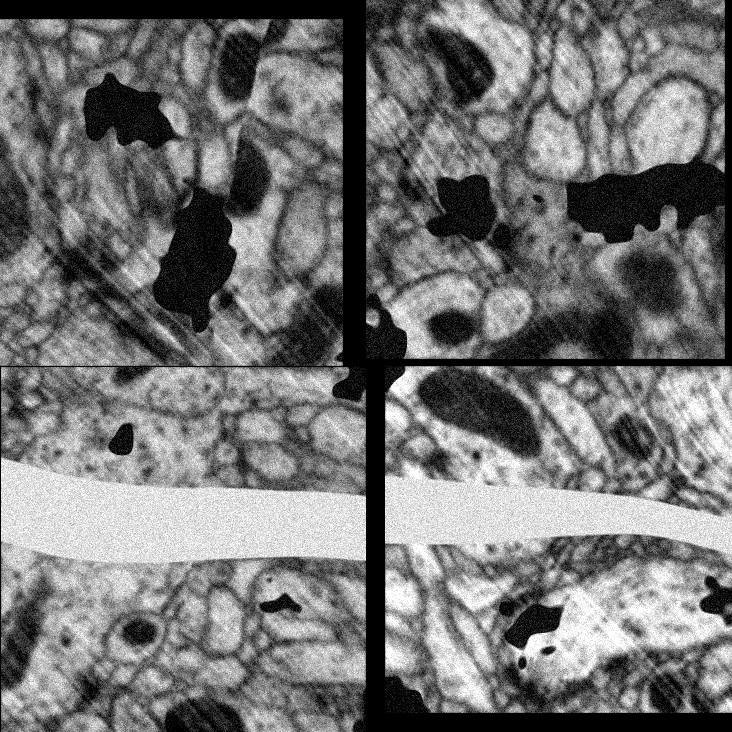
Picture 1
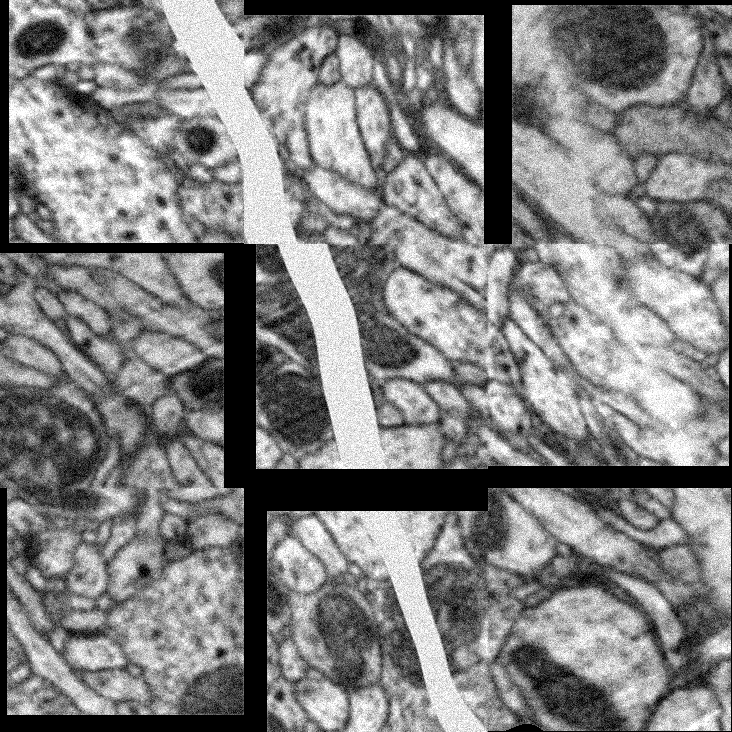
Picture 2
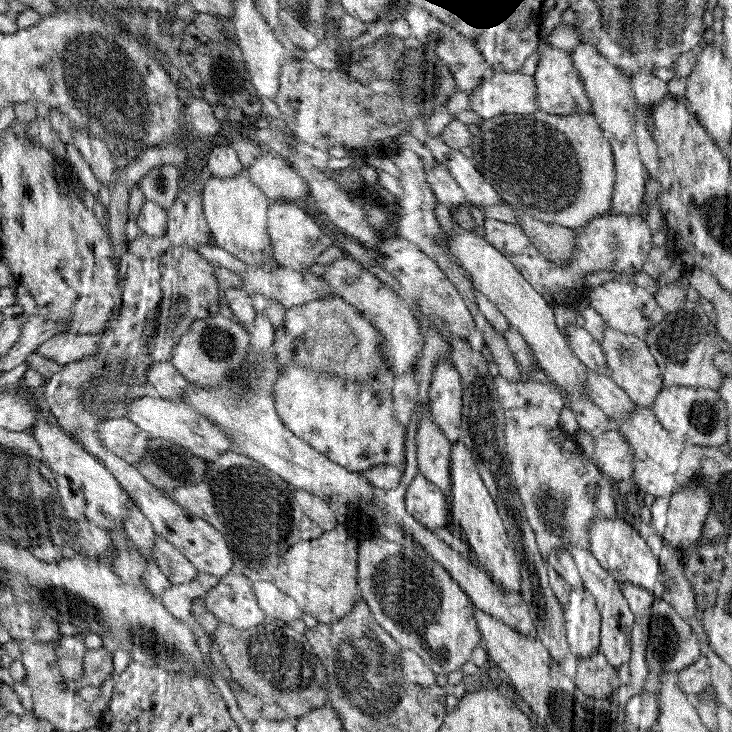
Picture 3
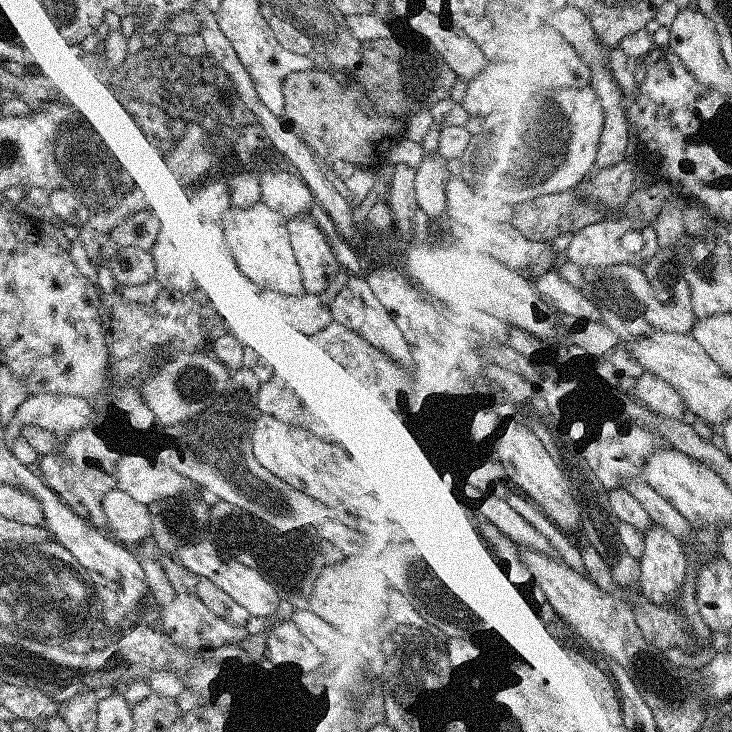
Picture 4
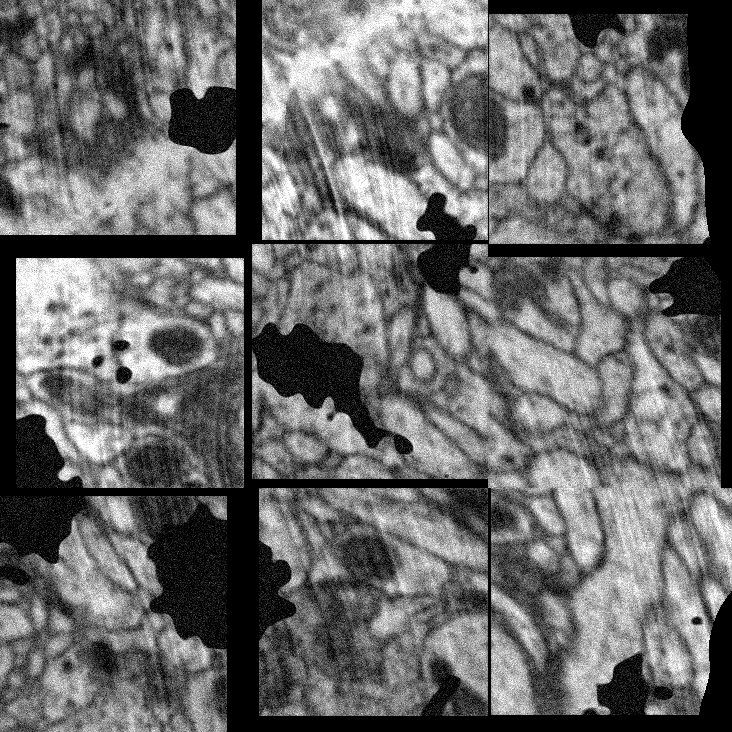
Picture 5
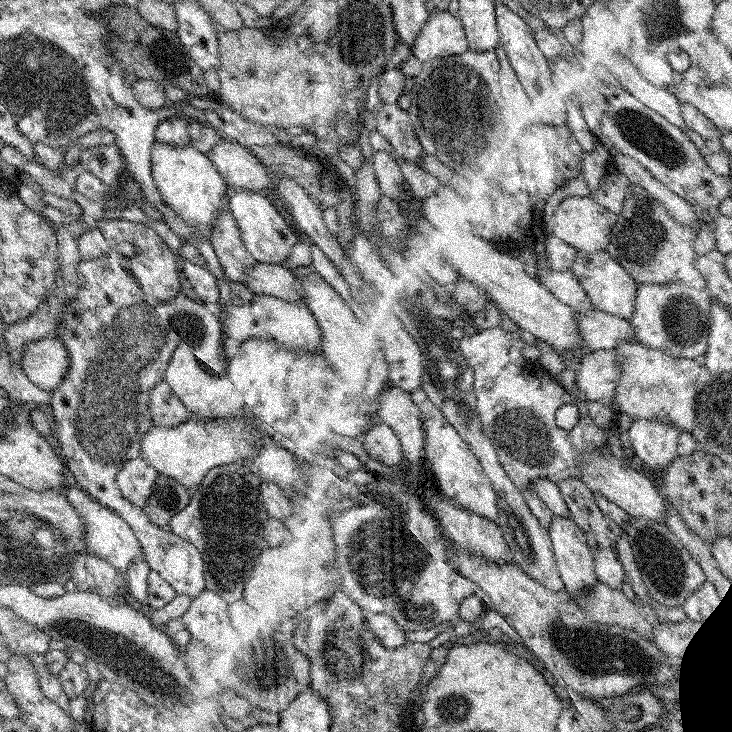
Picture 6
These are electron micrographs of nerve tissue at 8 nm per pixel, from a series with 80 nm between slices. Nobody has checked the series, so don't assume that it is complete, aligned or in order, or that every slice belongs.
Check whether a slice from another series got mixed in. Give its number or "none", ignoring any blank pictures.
1

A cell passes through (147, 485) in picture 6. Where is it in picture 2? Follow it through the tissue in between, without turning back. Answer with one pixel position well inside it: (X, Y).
(142, 384)

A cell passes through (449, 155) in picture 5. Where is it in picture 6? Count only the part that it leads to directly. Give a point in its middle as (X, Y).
(394, 124)

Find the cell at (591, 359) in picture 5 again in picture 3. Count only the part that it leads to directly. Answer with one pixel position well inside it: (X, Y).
(683, 344)

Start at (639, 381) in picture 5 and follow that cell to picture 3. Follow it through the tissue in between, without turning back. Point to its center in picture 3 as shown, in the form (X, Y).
(679, 518)

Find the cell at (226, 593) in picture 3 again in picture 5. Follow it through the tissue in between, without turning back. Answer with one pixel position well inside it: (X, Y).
(185, 652)

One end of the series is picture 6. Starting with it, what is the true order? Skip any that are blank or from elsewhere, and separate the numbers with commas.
6, 3, 4, 2, 5

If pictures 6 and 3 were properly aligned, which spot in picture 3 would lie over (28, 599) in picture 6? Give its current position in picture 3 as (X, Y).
(25, 562)

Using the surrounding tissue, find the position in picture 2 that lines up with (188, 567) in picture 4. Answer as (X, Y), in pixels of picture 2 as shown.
(202, 431)

